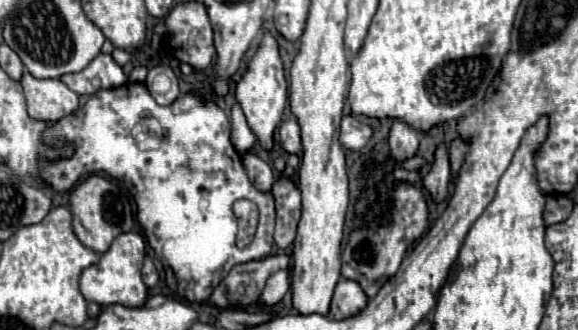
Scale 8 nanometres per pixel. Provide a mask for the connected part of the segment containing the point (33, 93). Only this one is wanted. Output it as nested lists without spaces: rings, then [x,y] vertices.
[[[24,73],[22,87],[32,119],[54,123],[78,109],[78,95],[60,79],[36,79]]]

